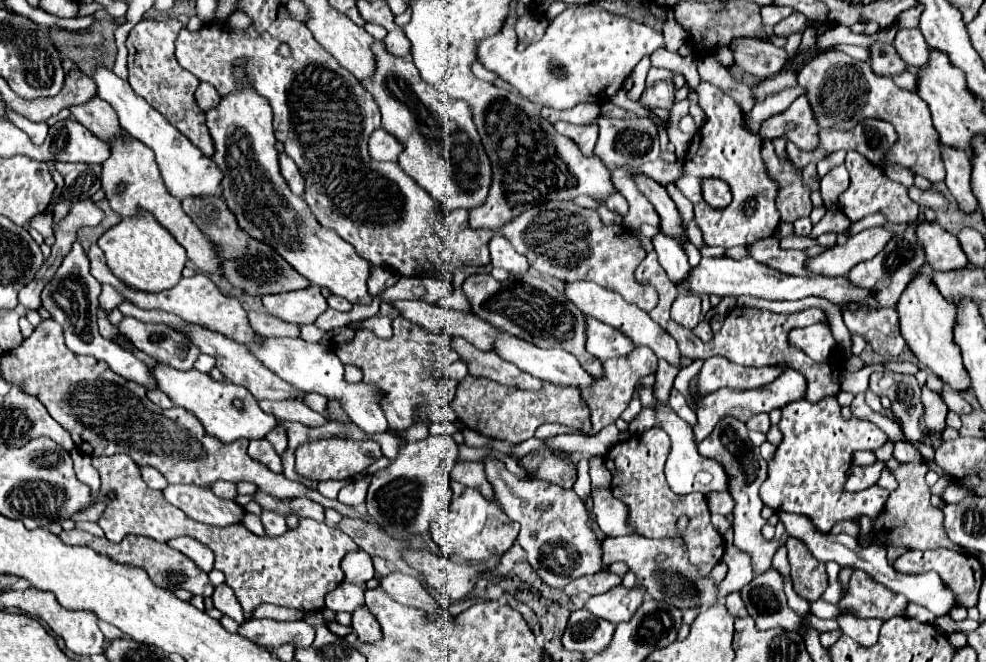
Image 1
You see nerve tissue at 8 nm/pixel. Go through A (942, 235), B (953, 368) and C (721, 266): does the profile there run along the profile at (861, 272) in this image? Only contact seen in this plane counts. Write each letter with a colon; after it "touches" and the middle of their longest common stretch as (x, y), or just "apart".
A: touches (920, 244)
B: touches (908, 282)
C: touches (858, 289)

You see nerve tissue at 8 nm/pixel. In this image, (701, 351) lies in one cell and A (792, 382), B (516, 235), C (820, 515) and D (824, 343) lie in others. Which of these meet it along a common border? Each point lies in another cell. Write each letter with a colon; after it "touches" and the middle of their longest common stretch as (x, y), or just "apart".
A: touches (803, 376)
B: touches (646, 285)
C: touches (819, 399)
D: touches (803, 350)

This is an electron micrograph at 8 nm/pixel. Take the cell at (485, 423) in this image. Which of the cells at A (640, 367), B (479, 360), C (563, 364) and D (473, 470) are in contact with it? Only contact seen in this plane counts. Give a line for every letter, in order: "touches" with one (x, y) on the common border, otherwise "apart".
A: touches (586, 409)
B: touches (506, 384)
C: touches (561, 384)
D: apart

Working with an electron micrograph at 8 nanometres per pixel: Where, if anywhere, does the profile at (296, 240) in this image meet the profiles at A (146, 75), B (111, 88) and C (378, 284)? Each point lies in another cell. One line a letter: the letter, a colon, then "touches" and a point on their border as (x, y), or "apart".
A: touches (209, 135)
B: touches (220, 171)
C: touches (366, 282)

